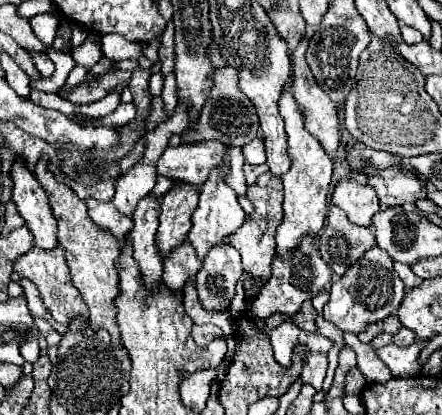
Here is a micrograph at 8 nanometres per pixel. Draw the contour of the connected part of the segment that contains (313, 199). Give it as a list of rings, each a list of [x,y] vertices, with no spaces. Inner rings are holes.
[[[292,79],[284,85],[282,97],[278,101],[280,115],[286,121],[286,133],[288,133],[288,155],[292,159],[292,167],[288,173],[282,175],[284,181],[284,217],[280,227],[276,229],[276,253],[286,255],[286,251],[294,249],[302,235],[310,233],[316,235],[322,229],[324,217],[328,213],[326,209],[326,195],[330,187],[332,177],[332,161],[326,155],[326,151],[320,147],[314,135],[310,135],[304,129],[304,113],[300,111],[300,105],[296,103],[292,95]]]

